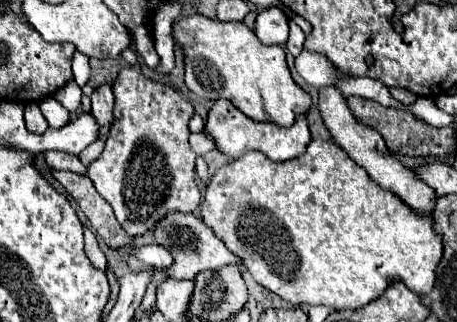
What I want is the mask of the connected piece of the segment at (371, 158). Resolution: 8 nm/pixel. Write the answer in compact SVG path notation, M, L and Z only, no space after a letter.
M335 87L319 89L319 109L321 109L323 121L329 127L333 139L347 151L347 155L351 155L353 161L357 161L373 177L373 181L377 181L383 189L399 195L411 209L415 209L423 215L431 213L431 209L435 207L435 201L437 201L433 189L429 189L429 185L419 181L411 169L407 169L405 165L401 165L397 159L393 159L389 155L389 151L383 143L383 137L375 129L371 129L355 119L355 115L349 111L347 99Z

